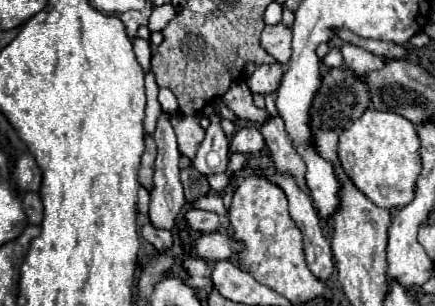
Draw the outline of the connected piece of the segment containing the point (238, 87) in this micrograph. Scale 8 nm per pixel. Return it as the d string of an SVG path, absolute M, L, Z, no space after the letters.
M237 79L237 81L229 87L229 91L219 97L219 101L221 101L225 107L229 107L239 119L255 121L255 123L265 123L265 119L267 119L267 111L255 107L253 95L251 95L251 91L249 91L249 87L245 85L243 79Z

